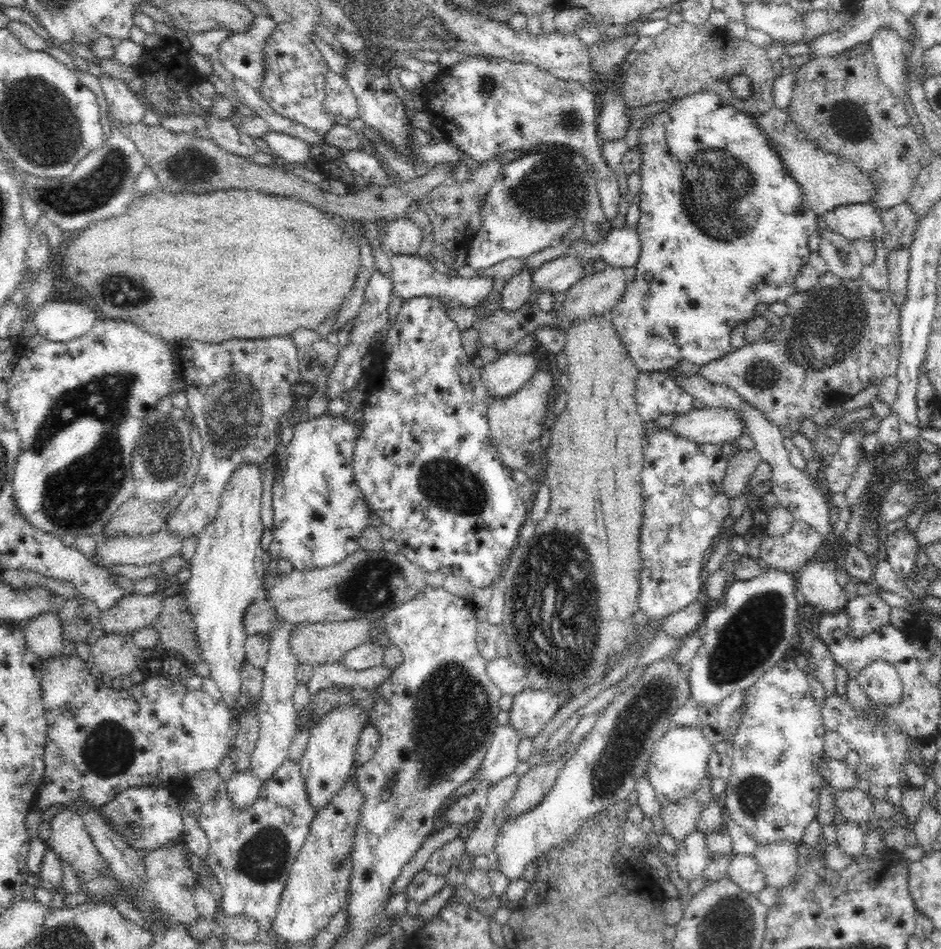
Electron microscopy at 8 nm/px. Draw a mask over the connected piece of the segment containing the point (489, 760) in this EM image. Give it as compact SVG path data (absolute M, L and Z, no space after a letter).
M509 723L498 726L481 767L473 776L478 785L494 785L515 772L519 762L516 755L517 745L522 739Z

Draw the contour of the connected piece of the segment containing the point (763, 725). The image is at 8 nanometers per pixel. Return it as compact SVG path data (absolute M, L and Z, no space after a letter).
M784 658L778 661L778 664L774 664L772 668L768 668L758 680L756 680L753 686L750 686L745 693L745 710L742 715L740 725L736 730L736 734L733 738L733 750L732 750L732 768L729 777L727 778L727 787L724 797L724 806L729 812L728 821L733 821L738 826L744 828L746 834L752 837L758 844L768 844L772 842L796 842L800 843L801 838L806 830L806 827L812 822L818 812L818 795L822 790L822 775L818 770L818 762L822 758L823 744L825 740L825 726L823 725L823 716L821 715L821 705L819 705L811 696L810 686L808 682L808 675L810 671L800 669L794 663L793 658Z

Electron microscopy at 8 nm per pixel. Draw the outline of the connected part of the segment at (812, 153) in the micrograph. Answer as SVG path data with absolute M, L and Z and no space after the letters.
M772 107L759 117L755 123L767 136L769 143L778 153L784 168L800 185L807 198L808 208L821 219L834 208L846 204L872 204L871 196L875 193L875 186L867 174L864 174L855 164L822 150L818 145L810 142L808 137L790 120L787 110Z

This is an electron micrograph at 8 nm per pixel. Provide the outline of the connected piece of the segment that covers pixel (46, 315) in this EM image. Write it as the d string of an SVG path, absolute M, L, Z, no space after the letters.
M50 297L34 316L37 333L52 342L68 342L84 336L97 319L95 309L76 298L57 300Z

